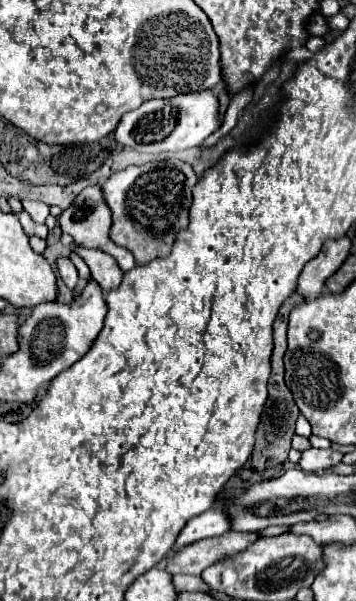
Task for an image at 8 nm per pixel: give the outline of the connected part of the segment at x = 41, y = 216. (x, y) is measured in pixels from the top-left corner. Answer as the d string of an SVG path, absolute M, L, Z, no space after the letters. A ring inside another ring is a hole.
M24 201L24 211L36 221L36 223L44 223L46 217L50 215L50 207L46 203L38 203L38 201Z

